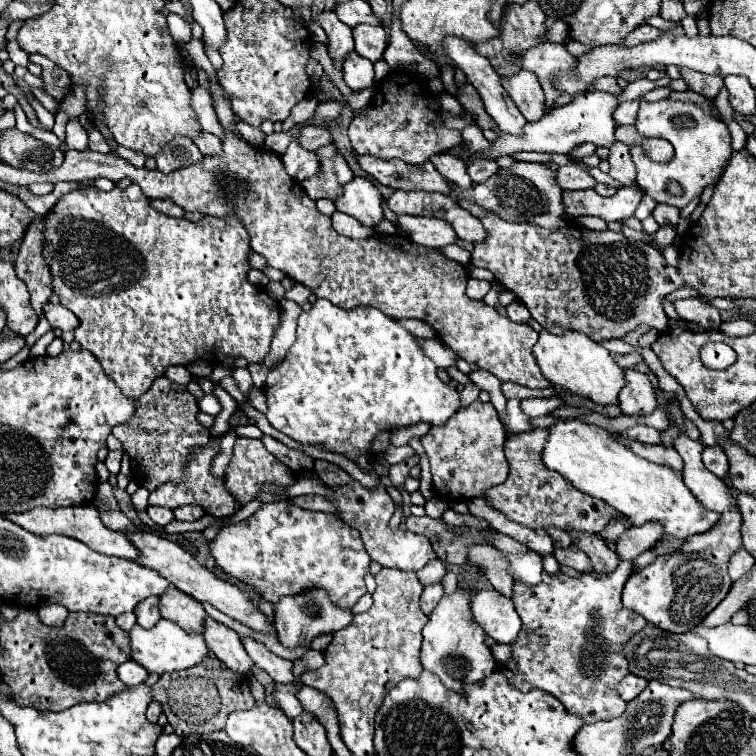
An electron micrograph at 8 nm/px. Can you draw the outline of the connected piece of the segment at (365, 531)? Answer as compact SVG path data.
M351 482L341 488L333 488L333 496L327 496L335 506L337 506L337 516L343 518L347 524L355 526L361 532L365 550L369 552L371 560L379 562L385 568L397 568L397 570L419 570L423 568L429 560L437 558L433 552L431 542L425 536L417 536L413 532L403 532L403 530L393 530L389 528L389 518L391 512L395 510L391 496L383 486L377 490L367 490L359 482Z

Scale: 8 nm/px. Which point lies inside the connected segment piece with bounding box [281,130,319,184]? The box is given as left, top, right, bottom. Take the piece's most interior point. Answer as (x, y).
(299, 164)

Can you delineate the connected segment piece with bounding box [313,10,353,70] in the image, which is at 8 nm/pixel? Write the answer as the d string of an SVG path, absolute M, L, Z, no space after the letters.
M323 10L319 14L313 16L313 20L325 30L325 34L329 36L329 56L333 58L333 66L337 70L341 70L345 56L353 50L353 36L351 36L351 28L347 24L343 24L337 18L335 10Z

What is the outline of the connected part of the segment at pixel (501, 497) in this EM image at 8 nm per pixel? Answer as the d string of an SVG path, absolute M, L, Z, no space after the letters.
M531 430L523 434L509 434L505 440L505 456L509 462L509 478L485 492L485 500L505 514L509 520L529 526L529 528L561 528L561 530L579 530L579 532L601 532L615 516L621 512L605 504L603 500L591 498L569 480L559 476L559 472L547 470L543 464L543 446L549 432Z

